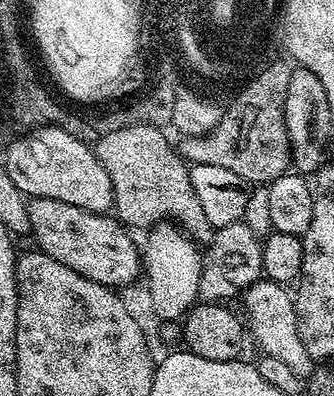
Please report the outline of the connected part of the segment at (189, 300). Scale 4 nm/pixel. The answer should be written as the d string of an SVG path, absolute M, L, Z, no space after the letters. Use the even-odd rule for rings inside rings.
M155 227L146 237L147 246L142 246L141 256L145 281L147 277L147 293L151 296L150 308L155 309L162 321L180 320L198 298L195 296L199 293L199 276L203 273L203 265L199 262L200 250L179 227Z

